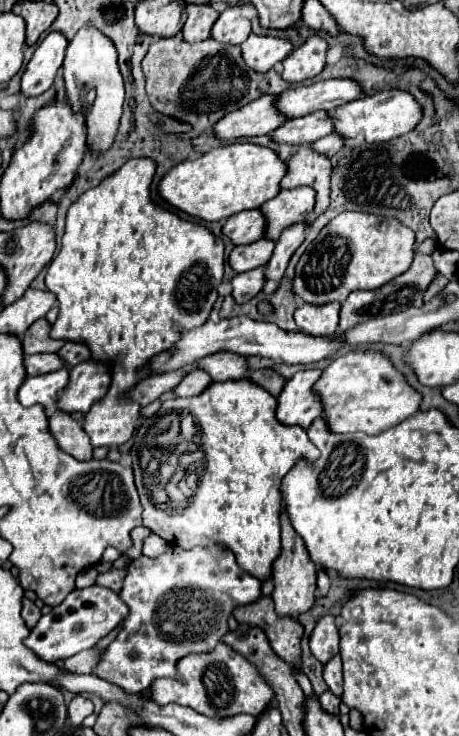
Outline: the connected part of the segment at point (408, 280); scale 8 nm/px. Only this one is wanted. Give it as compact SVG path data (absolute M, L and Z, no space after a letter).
M416 254L412 266L404 274L400 274L396 280L392 280L392 282L376 288L376 290L356 290L356 292L352 292L342 302L338 330L352 328L352 324L362 324L362 322L368 322L372 318L380 318L380 316L388 316L388 314L398 314L398 312L404 312L410 306L420 308L424 304L422 296L428 290L428 286L432 284L432 280L436 278L436 274L438 272L436 272L436 268L432 264L432 258L430 256L418 256Z

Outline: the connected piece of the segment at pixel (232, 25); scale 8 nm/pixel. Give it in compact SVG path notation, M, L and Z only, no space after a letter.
M228 6L212 26L212 38L222 44L240 46L250 36L250 20L244 18L242 6Z

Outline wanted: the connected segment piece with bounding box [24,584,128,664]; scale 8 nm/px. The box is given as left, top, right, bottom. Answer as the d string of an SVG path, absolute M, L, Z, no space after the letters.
M88 586L82 590L72 590L64 602L56 608L52 608L46 616L40 618L40 622L34 626L30 636L26 638L26 646L44 662L58 662L66 660L82 650L92 648L100 638L104 638L108 632L112 632L120 620L128 614L128 608L120 604L120 596L104 586Z

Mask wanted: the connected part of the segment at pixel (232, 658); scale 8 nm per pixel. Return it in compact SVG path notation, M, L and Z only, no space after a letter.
M220 642L212 652L208 654L192 654L178 662L178 674L182 680L154 680L152 684L152 698L156 704L180 704L188 706L208 718L222 720L238 714L250 714L260 716L264 708L272 702L274 690L272 686L260 676L258 668L232 650L228 644Z

